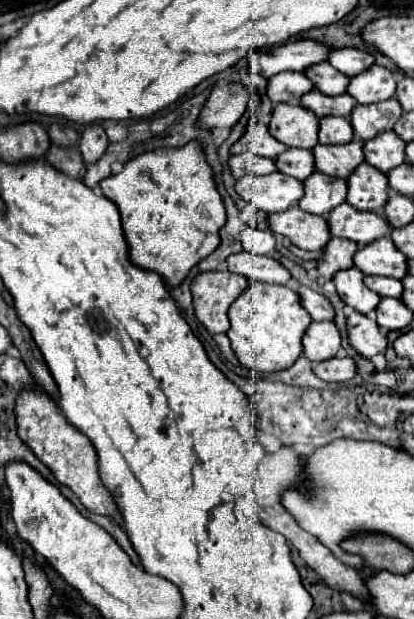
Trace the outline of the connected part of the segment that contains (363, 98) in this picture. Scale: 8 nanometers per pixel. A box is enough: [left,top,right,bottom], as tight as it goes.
[347,66,395,104]

